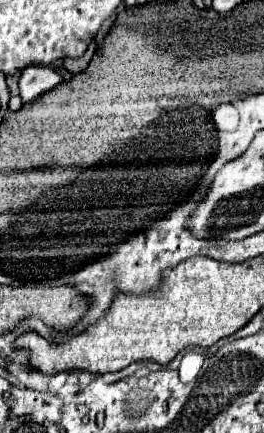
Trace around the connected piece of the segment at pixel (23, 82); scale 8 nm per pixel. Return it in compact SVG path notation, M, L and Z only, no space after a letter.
M26 67L20 77L20 97L24 103L30 103L42 93L54 89L58 83L62 83L62 77L52 67Z

